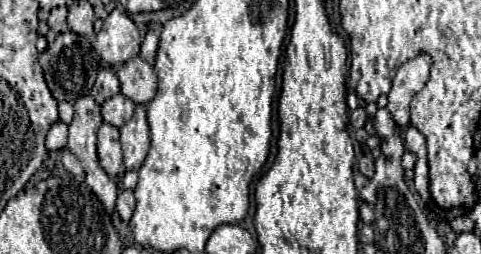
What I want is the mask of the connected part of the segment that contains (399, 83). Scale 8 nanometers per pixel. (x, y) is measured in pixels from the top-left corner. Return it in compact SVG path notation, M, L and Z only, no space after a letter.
M418 55L416 59L410 59L398 69L392 81L392 89L388 93L388 105L386 105L386 109L390 111L398 127L410 125L410 99L426 85L428 77L430 77L428 55Z

